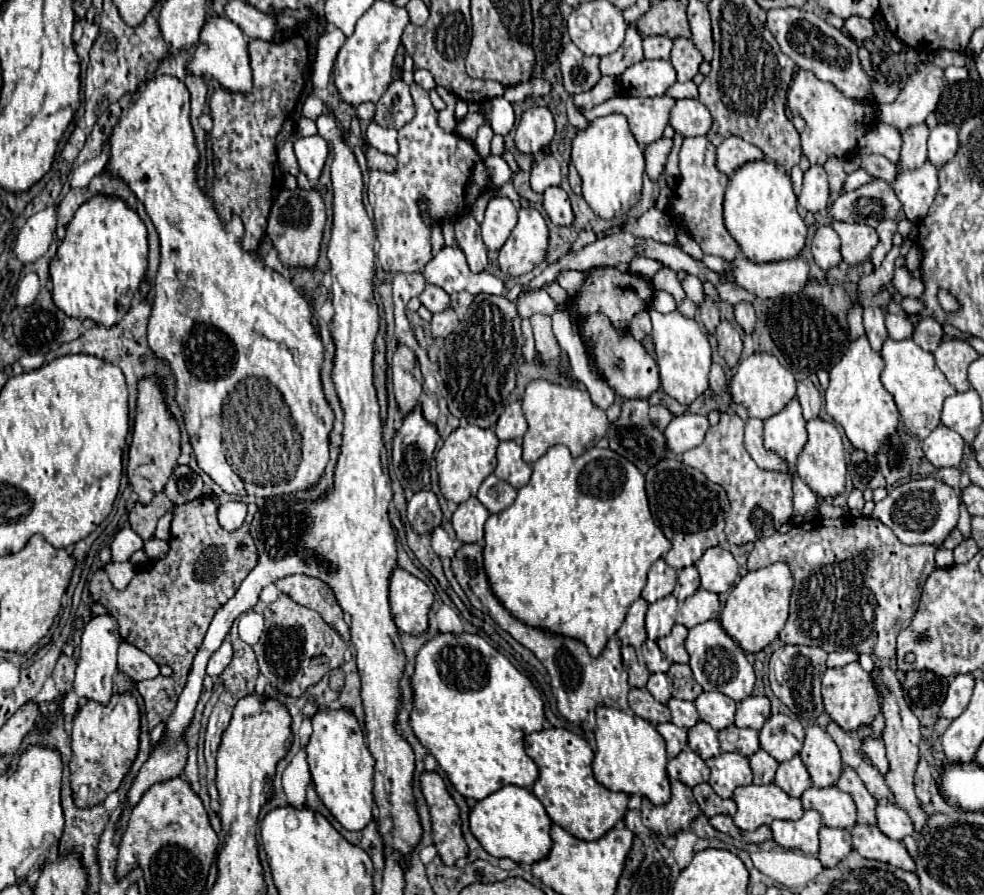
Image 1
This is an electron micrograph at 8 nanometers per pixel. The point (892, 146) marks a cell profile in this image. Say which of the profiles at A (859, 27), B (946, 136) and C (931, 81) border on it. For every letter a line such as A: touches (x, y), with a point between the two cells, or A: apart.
A: apart
B: apart
C: touches (890, 126)

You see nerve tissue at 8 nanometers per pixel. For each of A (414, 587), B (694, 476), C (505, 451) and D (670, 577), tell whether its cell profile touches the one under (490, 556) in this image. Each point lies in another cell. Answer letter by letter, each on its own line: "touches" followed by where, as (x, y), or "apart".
A: apart
B: touches (653, 518)
C: touches (529, 479)
D: touches (647, 575)

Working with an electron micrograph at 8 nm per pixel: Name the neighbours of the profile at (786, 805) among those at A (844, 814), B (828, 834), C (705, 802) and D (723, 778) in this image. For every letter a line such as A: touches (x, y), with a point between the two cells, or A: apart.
A: touches (801, 803)
B: apart
C: touches (735, 806)
D: touches (738, 786)

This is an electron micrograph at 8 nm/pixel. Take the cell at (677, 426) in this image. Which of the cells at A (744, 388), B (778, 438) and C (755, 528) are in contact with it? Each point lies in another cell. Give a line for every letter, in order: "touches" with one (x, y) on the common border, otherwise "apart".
A: apart
B: apart
C: touches (697, 445)

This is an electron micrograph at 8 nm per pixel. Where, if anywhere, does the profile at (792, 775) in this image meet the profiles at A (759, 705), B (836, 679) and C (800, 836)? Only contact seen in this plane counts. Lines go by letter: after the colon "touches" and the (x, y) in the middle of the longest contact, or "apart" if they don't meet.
A: apart
B: apart
C: apart

